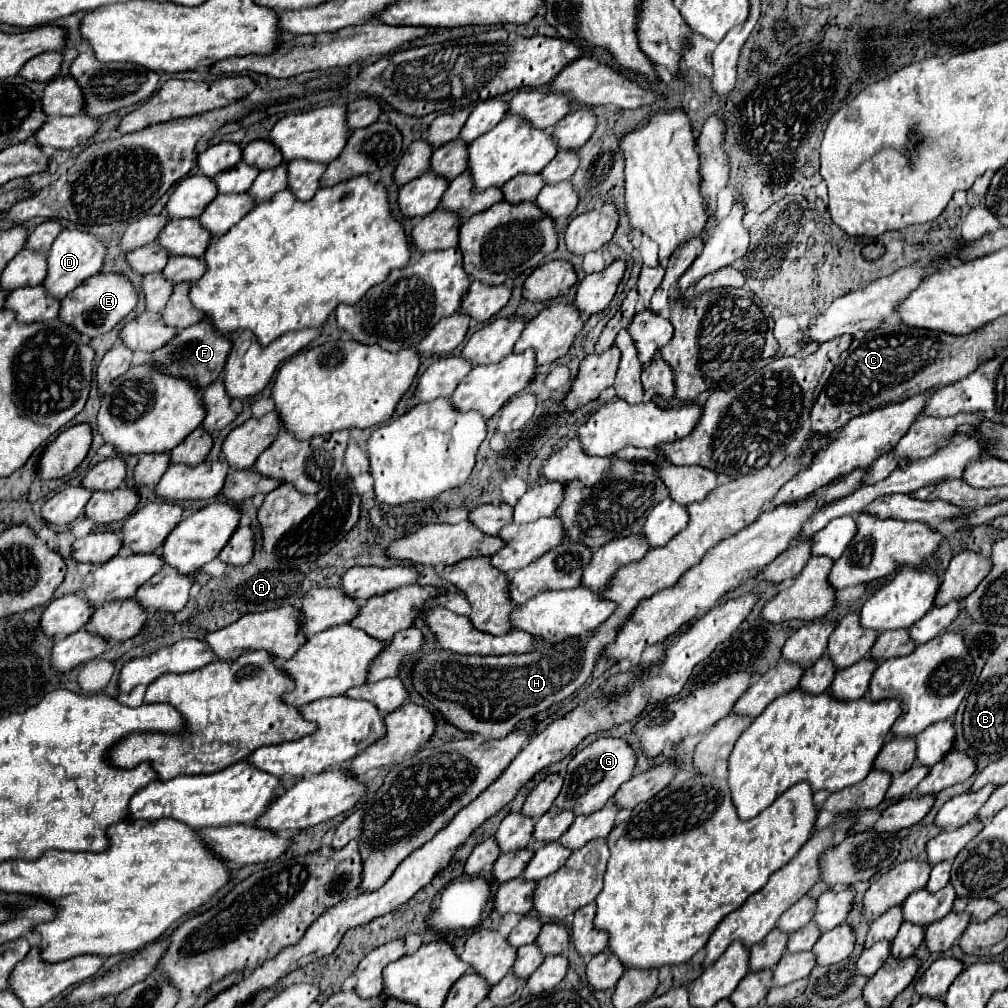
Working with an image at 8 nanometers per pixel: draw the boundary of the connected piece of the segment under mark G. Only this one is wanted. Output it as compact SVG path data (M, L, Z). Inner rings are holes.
M599 738L587 748L579 750L575 758L569 762L565 784L555 800L555 806L561 810L571 810L577 816L597 812L613 798L619 786L633 776L633 768L635 768L635 754L625 740Z

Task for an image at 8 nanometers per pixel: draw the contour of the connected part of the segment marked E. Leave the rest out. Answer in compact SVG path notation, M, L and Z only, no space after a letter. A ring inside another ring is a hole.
M95 274L85 284L75 288L65 300L61 300L59 320L69 324L81 336L95 338L109 332L115 324L119 324L137 304L137 292L131 290L133 286L121 274Z

